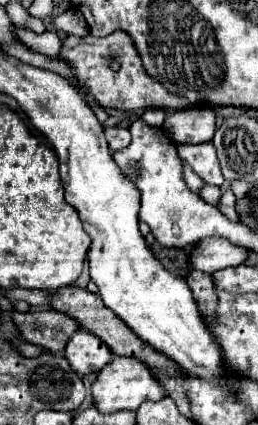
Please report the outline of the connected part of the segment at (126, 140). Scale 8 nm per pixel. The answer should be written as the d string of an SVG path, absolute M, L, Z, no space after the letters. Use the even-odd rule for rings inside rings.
M104 128L104 136L108 140L110 152L122 150L130 144L130 132L126 128Z

